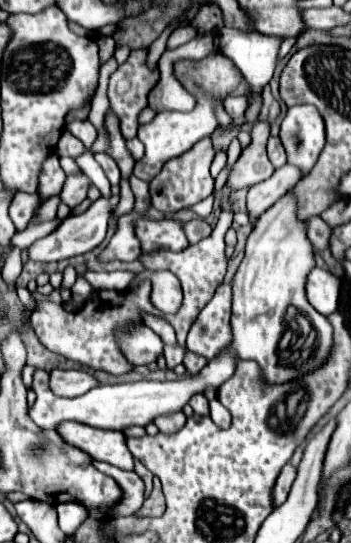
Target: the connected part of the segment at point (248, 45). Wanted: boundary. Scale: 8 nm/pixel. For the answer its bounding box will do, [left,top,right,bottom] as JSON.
[220,27,284,95]

